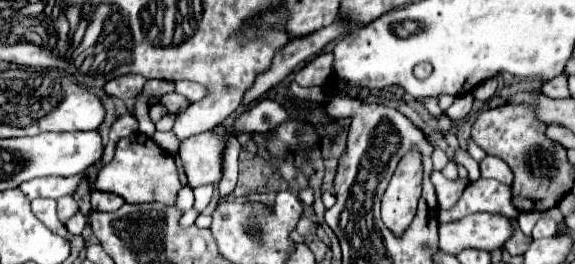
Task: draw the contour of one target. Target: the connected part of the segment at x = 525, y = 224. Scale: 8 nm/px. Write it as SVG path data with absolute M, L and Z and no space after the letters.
M532 211L532 213L520 213L518 217L518 223L520 223L520 229L524 231L524 235L528 239L532 239L532 229L534 229L534 223L540 219L540 211Z

